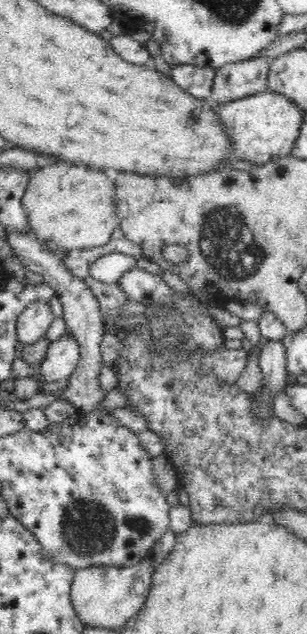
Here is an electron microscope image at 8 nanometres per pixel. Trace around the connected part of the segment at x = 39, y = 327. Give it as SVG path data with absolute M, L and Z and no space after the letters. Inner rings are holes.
M40 299L31 303L17 317L18 341L21 341L24 346L37 343L41 337L46 337L53 321L54 316L49 303Z

